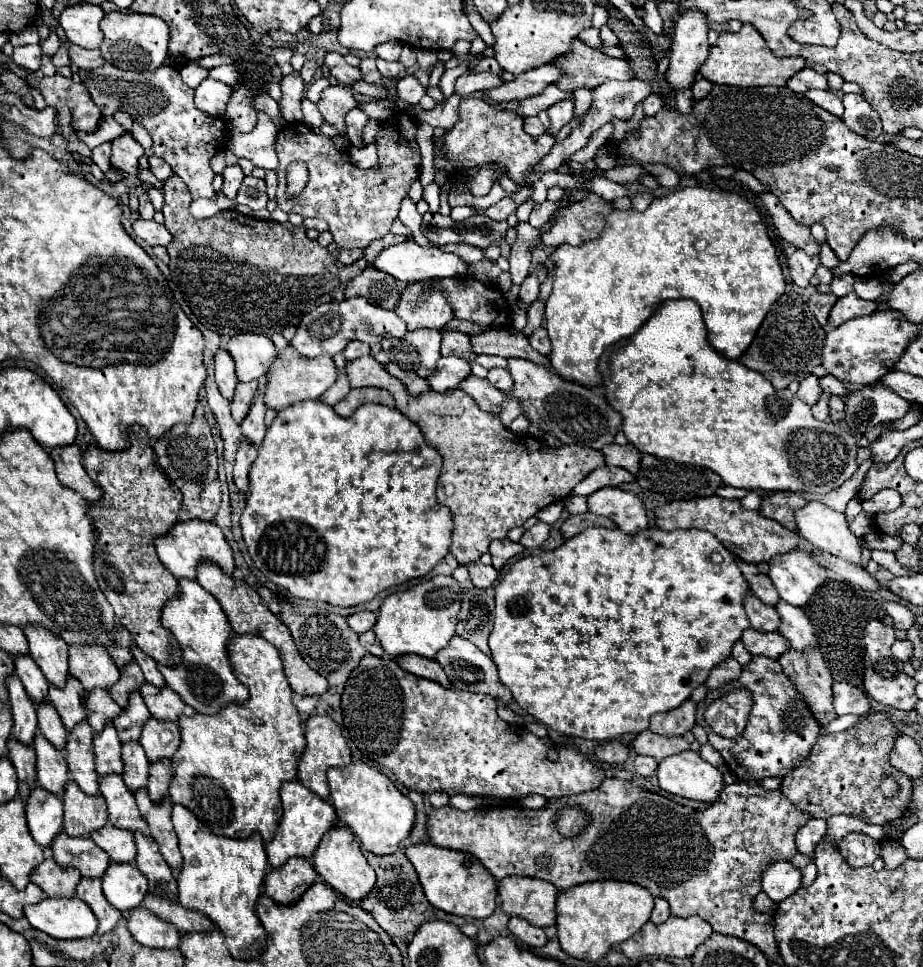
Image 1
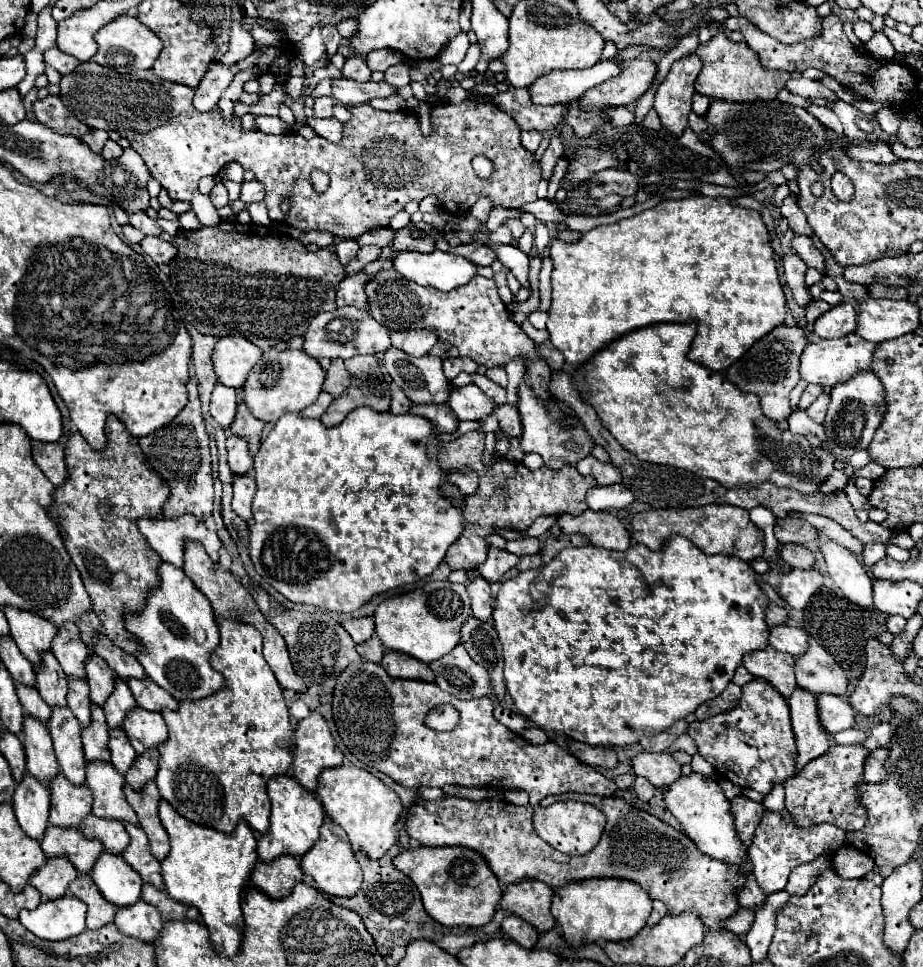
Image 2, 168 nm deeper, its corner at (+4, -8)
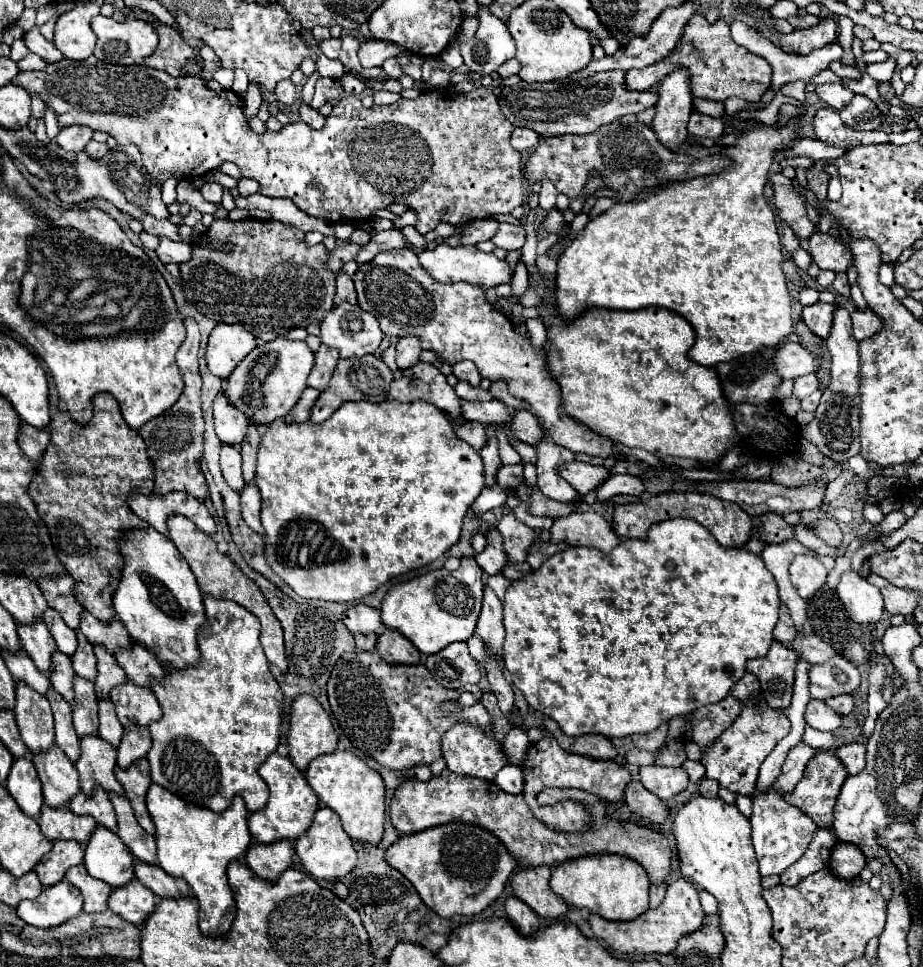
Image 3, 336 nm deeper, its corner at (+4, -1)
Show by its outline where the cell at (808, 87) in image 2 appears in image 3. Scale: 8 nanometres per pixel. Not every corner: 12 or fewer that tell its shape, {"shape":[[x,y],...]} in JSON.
{"shape":[[823,83],[815,93],[833,109],[843,109],[853,91],[841,83]]}

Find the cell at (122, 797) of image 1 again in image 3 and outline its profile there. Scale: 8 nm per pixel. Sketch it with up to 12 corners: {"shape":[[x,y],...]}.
{"shape":[[101,737],[81,739],[81,791],[125,795],[113,769],[115,749]]}

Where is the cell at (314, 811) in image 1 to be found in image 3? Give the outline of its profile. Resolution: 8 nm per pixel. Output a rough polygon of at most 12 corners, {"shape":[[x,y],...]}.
{"shape":[[279,753],[259,775],[265,809],[249,815],[257,843],[295,841],[319,801],[305,775]]}

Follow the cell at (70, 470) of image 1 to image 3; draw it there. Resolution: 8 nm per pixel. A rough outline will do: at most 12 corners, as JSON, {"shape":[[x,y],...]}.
{"shape":[[31,427],[19,429],[19,447],[41,463],[49,445],[49,431]]}

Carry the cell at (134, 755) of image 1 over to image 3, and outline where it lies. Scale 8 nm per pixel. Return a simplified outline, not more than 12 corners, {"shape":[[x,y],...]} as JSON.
{"shape":[[99,701],[99,737],[117,749],[125,729],[111,701]]}

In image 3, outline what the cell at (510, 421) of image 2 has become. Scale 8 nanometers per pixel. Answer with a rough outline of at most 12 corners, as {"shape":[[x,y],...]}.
{"shape":[[515,411],[507,433],[529,445],[543,437],[531,411]]}

